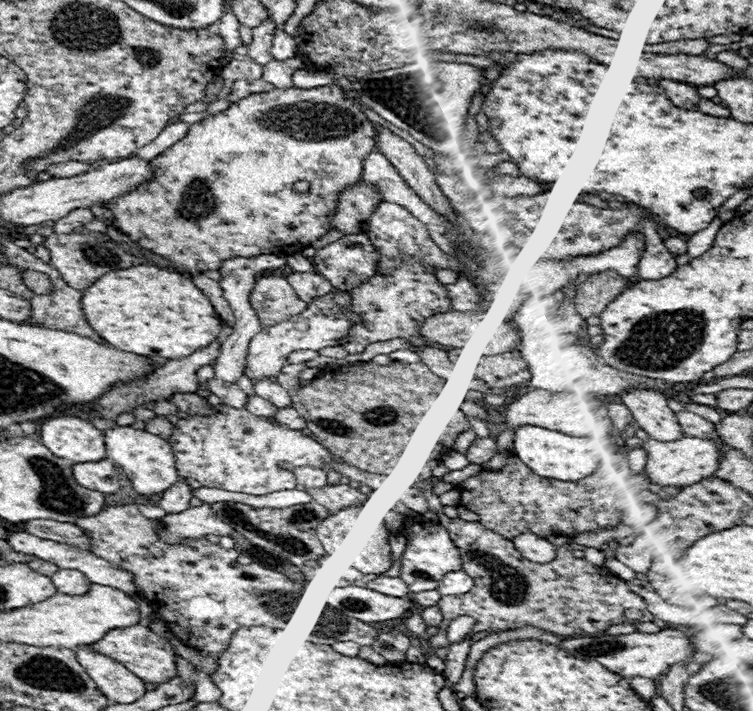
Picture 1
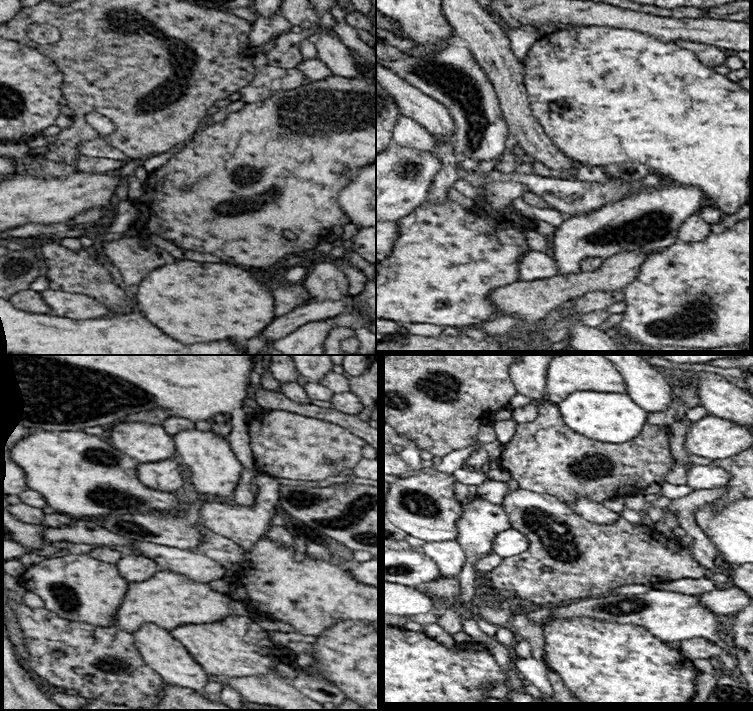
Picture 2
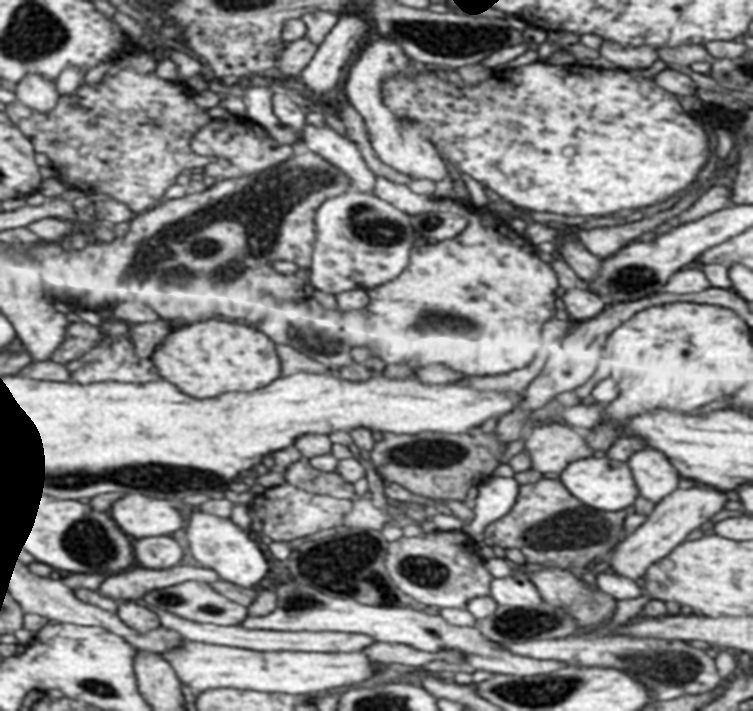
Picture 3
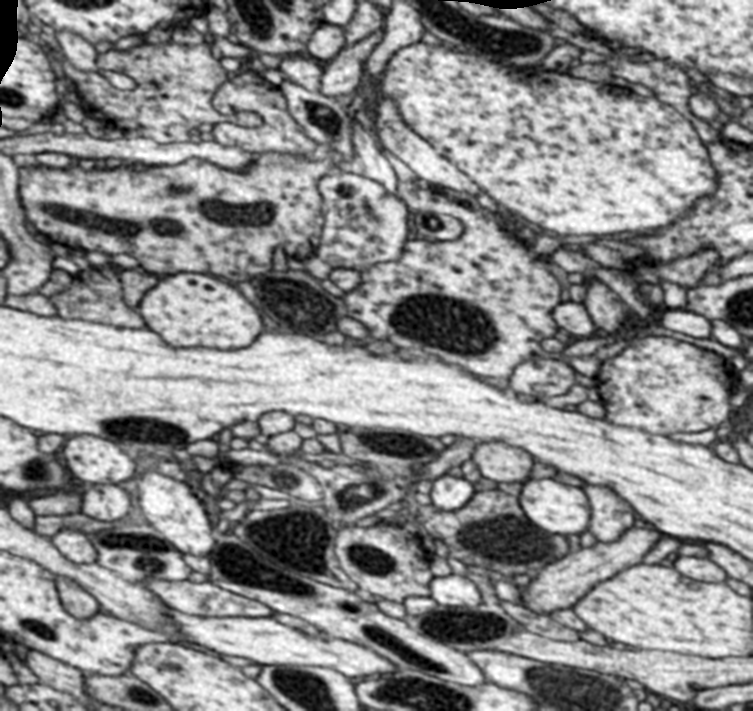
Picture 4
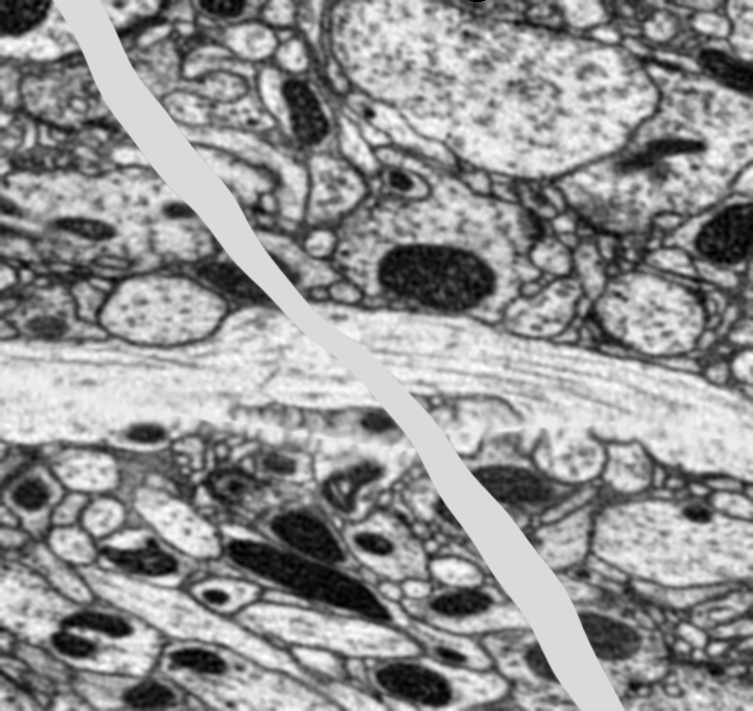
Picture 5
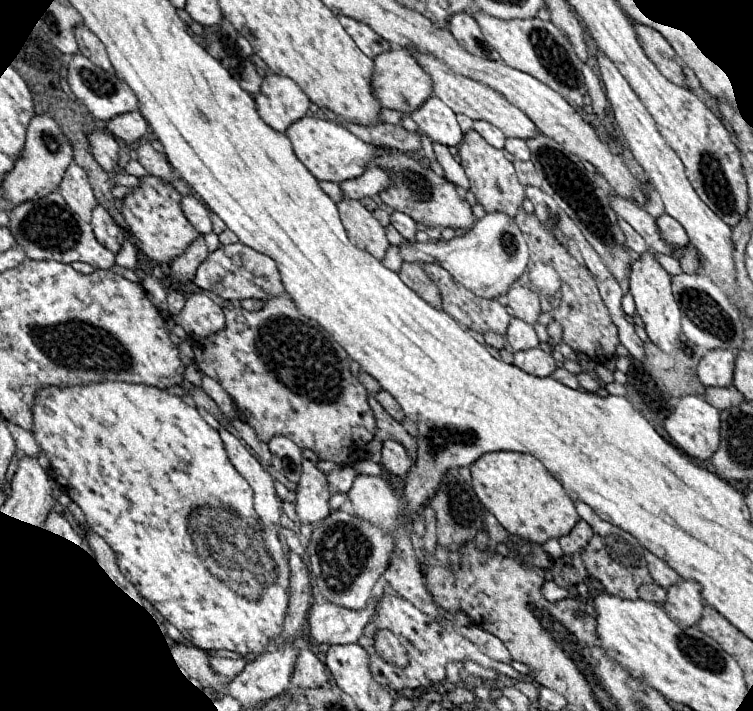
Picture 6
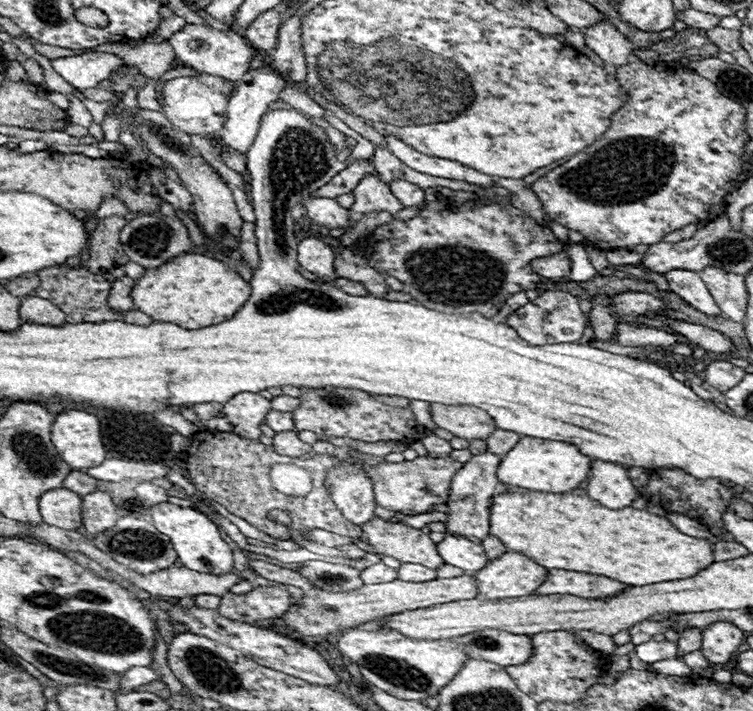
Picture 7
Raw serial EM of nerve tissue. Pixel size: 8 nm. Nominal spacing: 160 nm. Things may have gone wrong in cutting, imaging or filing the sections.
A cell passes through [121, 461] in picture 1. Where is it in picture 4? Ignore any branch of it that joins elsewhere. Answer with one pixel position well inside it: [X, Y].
[169, 506]

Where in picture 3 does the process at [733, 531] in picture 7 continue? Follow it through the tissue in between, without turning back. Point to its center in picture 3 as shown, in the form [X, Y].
[733, 527]

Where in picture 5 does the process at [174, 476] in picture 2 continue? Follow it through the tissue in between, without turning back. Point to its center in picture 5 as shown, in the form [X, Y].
[104, 516]

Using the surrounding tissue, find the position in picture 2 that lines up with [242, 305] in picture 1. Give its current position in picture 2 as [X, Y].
[288, 291]

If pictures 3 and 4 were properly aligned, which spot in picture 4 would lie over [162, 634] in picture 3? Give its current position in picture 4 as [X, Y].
[96, 577]

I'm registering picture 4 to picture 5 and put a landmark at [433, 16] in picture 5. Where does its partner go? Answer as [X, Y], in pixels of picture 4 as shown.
[480, 62]

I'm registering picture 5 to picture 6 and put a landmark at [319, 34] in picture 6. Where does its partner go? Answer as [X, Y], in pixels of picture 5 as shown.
[641, 550]

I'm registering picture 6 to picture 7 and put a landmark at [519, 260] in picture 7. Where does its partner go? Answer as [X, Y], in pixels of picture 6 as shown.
[229, 334]

